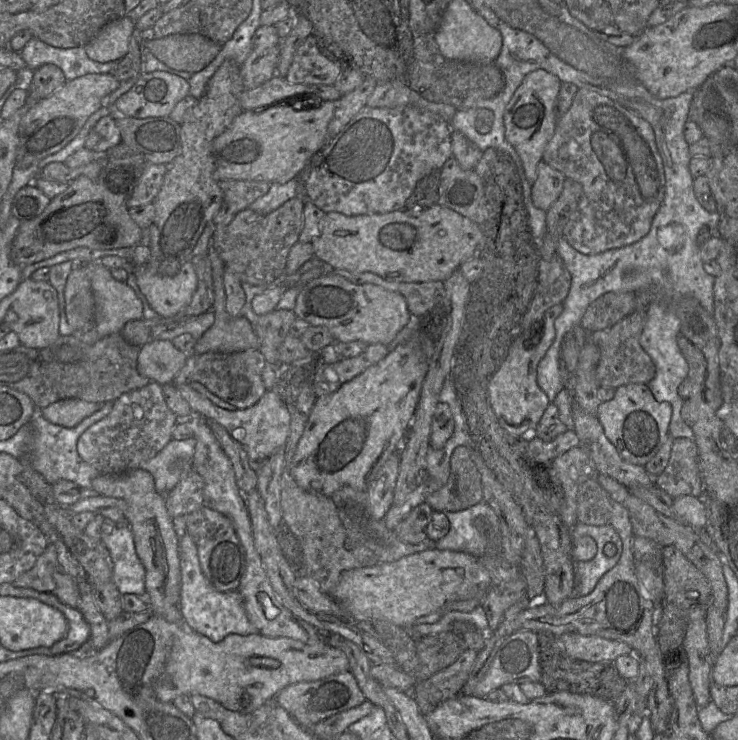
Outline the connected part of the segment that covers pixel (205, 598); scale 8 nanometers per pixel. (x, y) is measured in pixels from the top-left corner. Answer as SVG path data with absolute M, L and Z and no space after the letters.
M185 533L179 540L181 591L179 607L184 622L195 632L213 642L221 642L230 634L250 635L259 630L251 623L240 592L220 592L204 576L193 537Z

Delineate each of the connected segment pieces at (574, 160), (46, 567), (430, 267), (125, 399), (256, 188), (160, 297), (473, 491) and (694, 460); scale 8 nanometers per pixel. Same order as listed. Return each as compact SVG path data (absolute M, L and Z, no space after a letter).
M580 88L569 110L558 116L543 161L583 187L575 216L563 231L576 250L595 255L630 245L648 234L665 198L666 179L653 128L635 111Z
M49 544L38 557L33 568L20 575L12 584L20 588L30 588L40 593L54 593L56 584L53 574L58 566L56 549Z
M436 204L427 209L346 216L326 213L321 235L312 240L314 258L334 270L372 272L394 282L446 281L466 261L478 255L481 227L458 212Z
M150 381L146 386L126 392L113 402L111 412L100 421L87 428L79 437L77 452L80 457L97 469L100 474L114 475L139 468L142 462L153 458L172 439L172 431L178 417L166 404L162 385Z
M226 180L218 181L223 193L224 204L236 214L250 207L270 189L271 184L265 181Z
M191 261L174 276L162 276L146 265L133 265L141 293L161 319L176 316L187 307L197 289L197 274Z
M456 447L450 466L451 472L446 484L426 498L434 511L461 511L483 500L481 474L472 459L472 449Z
M688 438L674 439L667 467L653 478L655 484L672 498L684 495L703 498L704 488L695 441Z

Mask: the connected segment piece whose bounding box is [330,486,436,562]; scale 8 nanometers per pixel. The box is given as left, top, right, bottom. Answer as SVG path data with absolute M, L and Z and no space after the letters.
M344 486L334 492L330 498L337 508L338 515L346 531L346 548L364 545L376 554L379 562L393 562L412 553L432 549L436 544L436 541L429 538L418 544L409 544L401 541L394 531L389 530L385 526L383 520L375 520L371 516L368 508L367 492L355 490L350 486Z

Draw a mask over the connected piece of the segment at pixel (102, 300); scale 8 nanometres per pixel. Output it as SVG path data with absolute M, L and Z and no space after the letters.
M84 263L76 265L86 265L88 267L88 275L91 280L91 288L95 300L96 329L101 338L111 334L120 333L124 325L131 320L143 319L143 303L136 295L135 291L127 283L114 279L111 275L111 271L100 263Z

